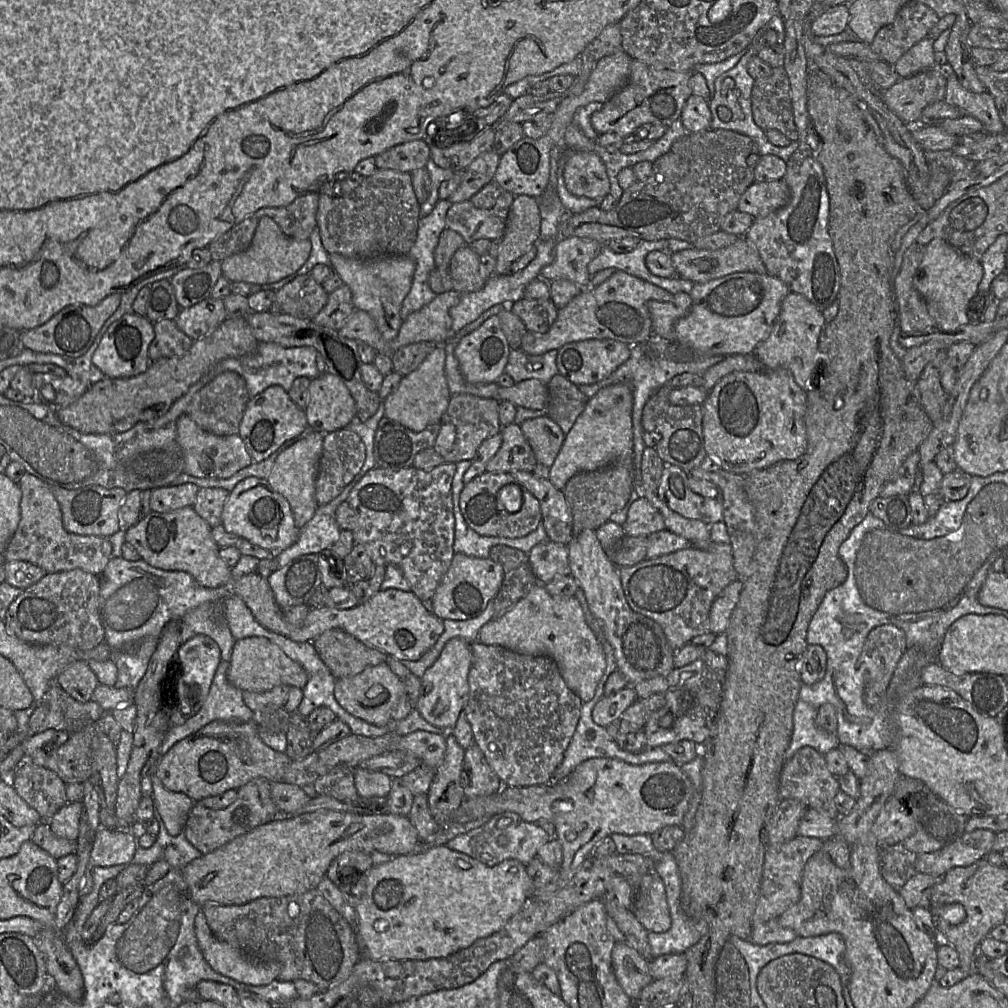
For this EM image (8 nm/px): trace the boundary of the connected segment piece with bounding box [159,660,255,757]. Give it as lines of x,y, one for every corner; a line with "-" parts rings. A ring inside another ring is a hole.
221,660
213,678
209,694
198,713
184,724
170,728
160,746
160,757
176,743
199,732
215,720
245,723
255,722
255,714
246,706
243,691
233,686
227,679
229,662

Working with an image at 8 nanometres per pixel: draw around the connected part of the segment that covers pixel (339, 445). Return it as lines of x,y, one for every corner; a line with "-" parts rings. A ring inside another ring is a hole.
347,428
324,434
315,485
318,506
329,503
353,480
364,464
365,453
361,438

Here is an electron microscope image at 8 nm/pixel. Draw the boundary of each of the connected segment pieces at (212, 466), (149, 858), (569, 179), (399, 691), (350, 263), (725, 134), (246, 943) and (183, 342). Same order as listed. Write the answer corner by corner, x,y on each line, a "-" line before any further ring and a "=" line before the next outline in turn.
189,415
178,420
177,442
182,451
184,472
195,477
228,479
253,462
238,434
221,436
207,432
=
158,813
154,815
159,832
154,844
148,849
137,848
131,864
150,866
164,859
172,869
181,871
187,864
200,857
201,853
187,840
183,833
171,836
165,829
=
566,149
563,177
574,196
603,199
610,193
606,167
595,152
=
386,663
365,668
361,673
336,680
334,696
339,705
352,716
369,724
385,726
392,721
392,714
404,693
402,680
=
330,253
329,262
334,272
350,288
355,309
367,312
375,321
383,338
393,341
403,322
401,307
411,289
415,262
408,255
356,259
338,253
=
706,129
689,134
691,160
683,160
668,152
652,165
652,172
644,181
636,181
623,191
617,206
610,211
592,207
559,223
559,238
579,237
594,240
602,246
613,239
631,236
641,241
668,240
671,238
694,244
698,240
721,230
724,218
738,210
742,194
754,183
754,170
761,158
758,146
750,137
726,129
=
318,888
285,897
263,897
242,905
205,905
201,907
214,936
255,960
273,960
281,964
277,979
306,980
325,991
345,980
361,959
357,932
322,896
=
163,319
154,323
155,337
149,346
150,361
163,357
185,354
194,340
179,329
175,319

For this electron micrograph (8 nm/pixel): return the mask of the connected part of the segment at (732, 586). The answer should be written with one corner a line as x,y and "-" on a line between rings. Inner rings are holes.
738,577
726,586
713,601
709,613
711,633
718,635
725,632
731,613
739,600
742,586
743,580

